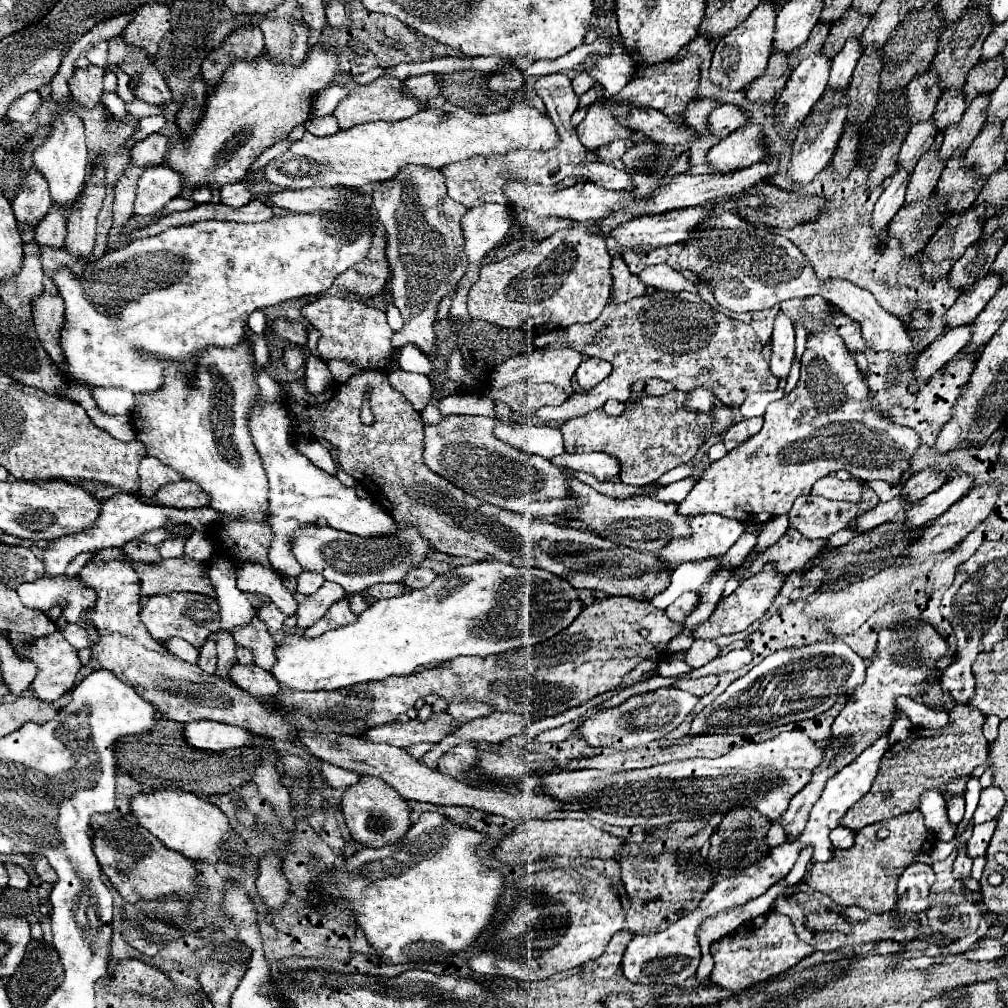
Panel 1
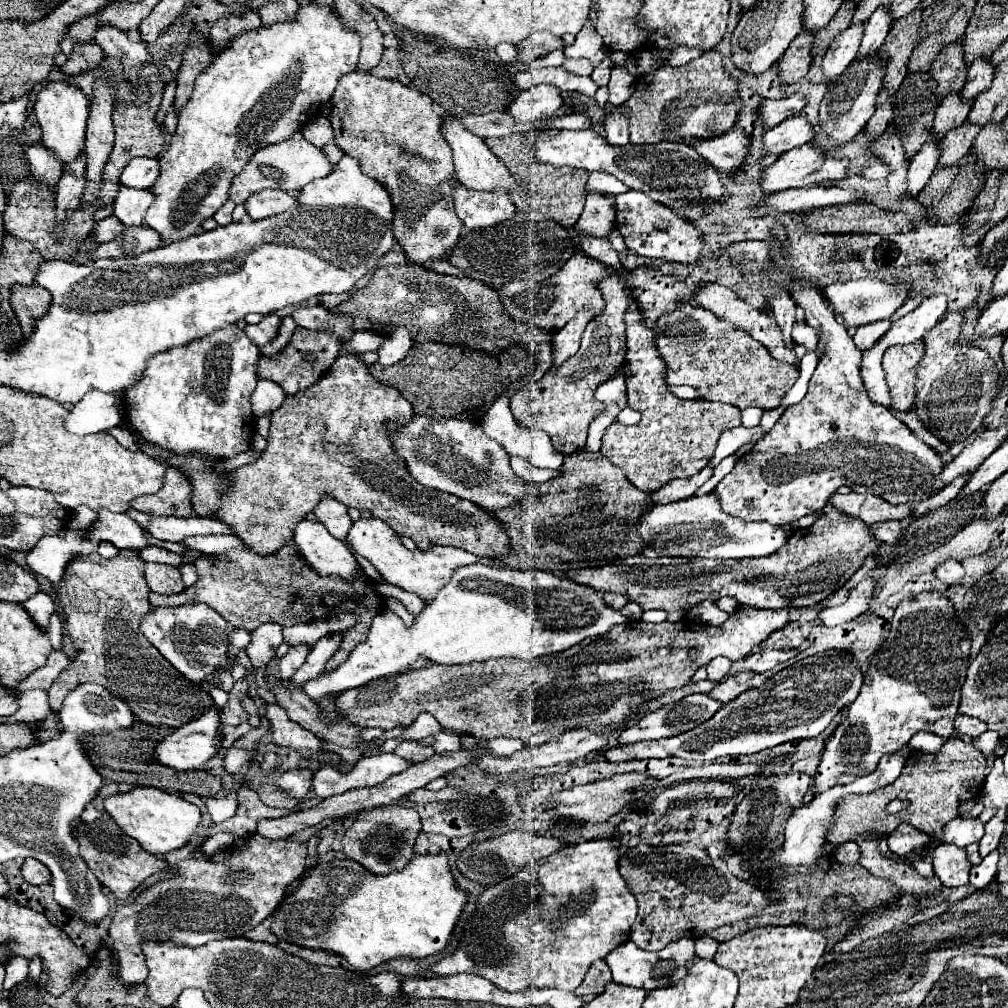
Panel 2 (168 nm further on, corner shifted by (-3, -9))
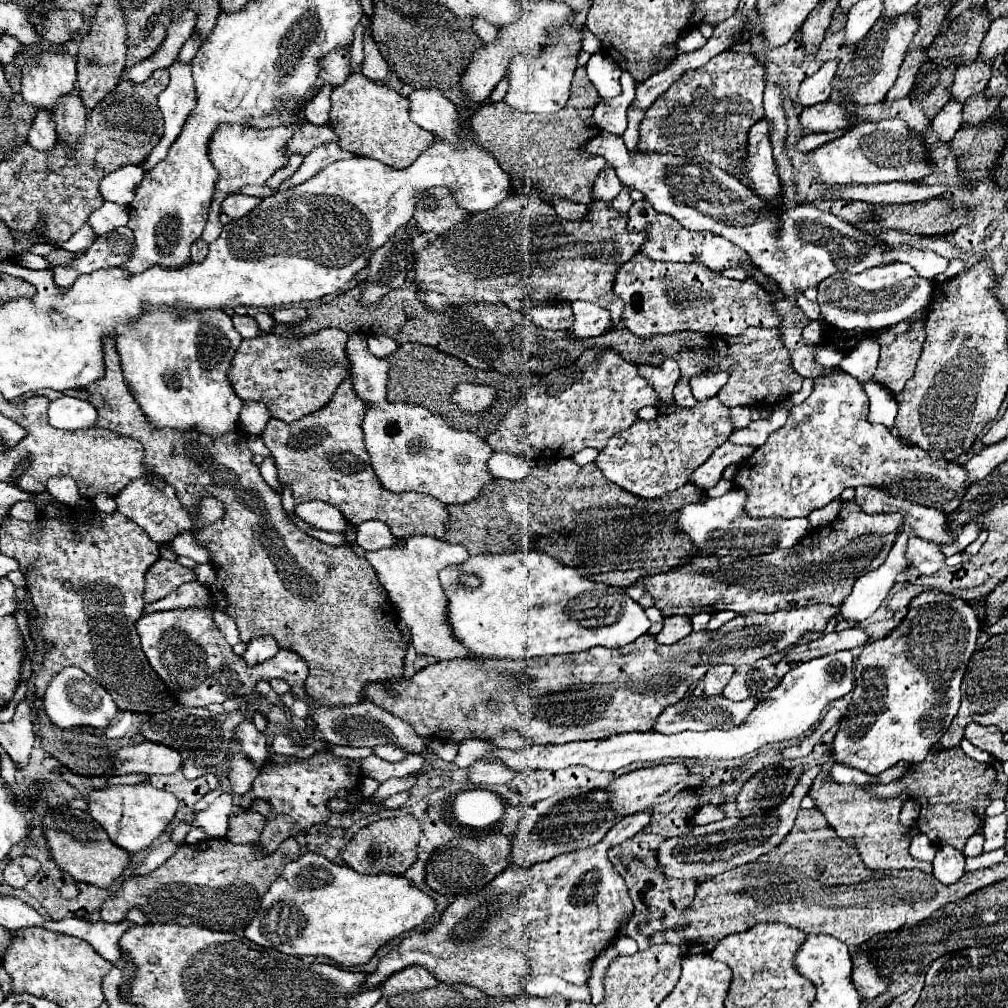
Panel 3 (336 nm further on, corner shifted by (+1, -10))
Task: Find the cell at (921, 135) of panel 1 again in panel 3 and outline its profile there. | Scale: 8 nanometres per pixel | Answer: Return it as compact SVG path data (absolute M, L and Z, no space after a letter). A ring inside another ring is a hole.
M974 59L974 63L966 63L966 67L958 67L956 79L952 85L952 97L958 101L966 101L978 91L986 89L986 83L990 81L992 63L986 63L984 59Z

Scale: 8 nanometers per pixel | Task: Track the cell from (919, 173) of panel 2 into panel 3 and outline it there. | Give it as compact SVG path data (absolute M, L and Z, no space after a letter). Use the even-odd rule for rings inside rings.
M950 99L932 119L932 129L940 141L952 141L954 133L962 127L962 111L964 103L960 103L958 99Z

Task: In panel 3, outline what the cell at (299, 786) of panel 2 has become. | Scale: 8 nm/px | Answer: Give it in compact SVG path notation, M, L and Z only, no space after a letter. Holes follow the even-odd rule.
M330 748L316 751L308 759L290 757L284 765L262 769L260 775L254 779L252 789L238 799L238 807L244 811L252 809L252 803L256 799L264 799L272 807L272 813L266 817L262 835L256 841L258 855L274 853L284 839L306 835L314 825L324 825L332 815L332 811L328 809L328 801L334 799L340 789L352 791L358 787L358 783L358 779L350 777L350 759L336 757Z

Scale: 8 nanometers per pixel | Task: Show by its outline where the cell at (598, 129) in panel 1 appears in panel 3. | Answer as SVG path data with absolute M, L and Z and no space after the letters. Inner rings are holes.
M726 51L704 67L686 71L662 97L646 111L640 125L642 151L672 155L698 155L722 171L740 177L746 159L748 131L764 117L764 67L748 53Z

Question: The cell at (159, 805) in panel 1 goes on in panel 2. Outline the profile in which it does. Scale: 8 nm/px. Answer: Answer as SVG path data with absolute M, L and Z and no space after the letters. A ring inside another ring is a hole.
M134 788L126 794L106 798L104 806L106 812L128 836L136 838L146 852L156 856L164 856L186 846L194 838L202 820L202 812L198 806L182 800L176 794L162 792L160 788Z

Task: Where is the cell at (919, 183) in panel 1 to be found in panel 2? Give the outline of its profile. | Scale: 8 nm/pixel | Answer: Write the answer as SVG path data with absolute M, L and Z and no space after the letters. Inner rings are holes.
M962 124L954 132L948 132L940 144L938 166L954 166L956 162L960 162L968 154L978 132L980 128L970 126L970 124Z

